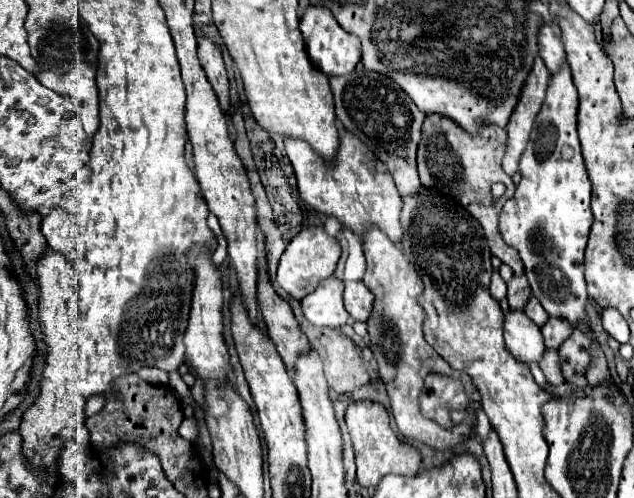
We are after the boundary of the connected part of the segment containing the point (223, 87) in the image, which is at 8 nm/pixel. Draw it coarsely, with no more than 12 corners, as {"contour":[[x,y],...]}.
{"contour":[[199,37],[199,61],[223,113],[229,115],[229,79],[221,51]]}

